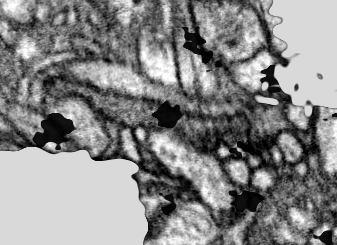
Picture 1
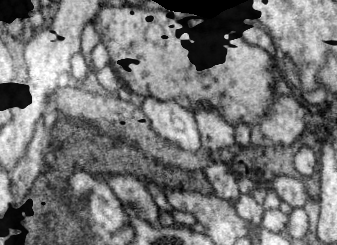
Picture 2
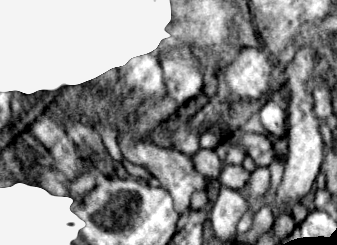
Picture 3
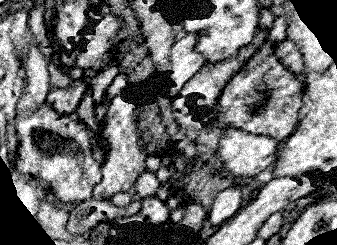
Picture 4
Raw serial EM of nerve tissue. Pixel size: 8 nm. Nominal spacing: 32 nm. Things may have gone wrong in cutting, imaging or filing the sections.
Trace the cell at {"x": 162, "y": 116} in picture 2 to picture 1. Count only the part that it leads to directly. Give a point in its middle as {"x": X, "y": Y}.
{"x": 161, "y": 62}

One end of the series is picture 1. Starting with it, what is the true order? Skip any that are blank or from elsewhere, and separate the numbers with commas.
1, 4, 3, 2

